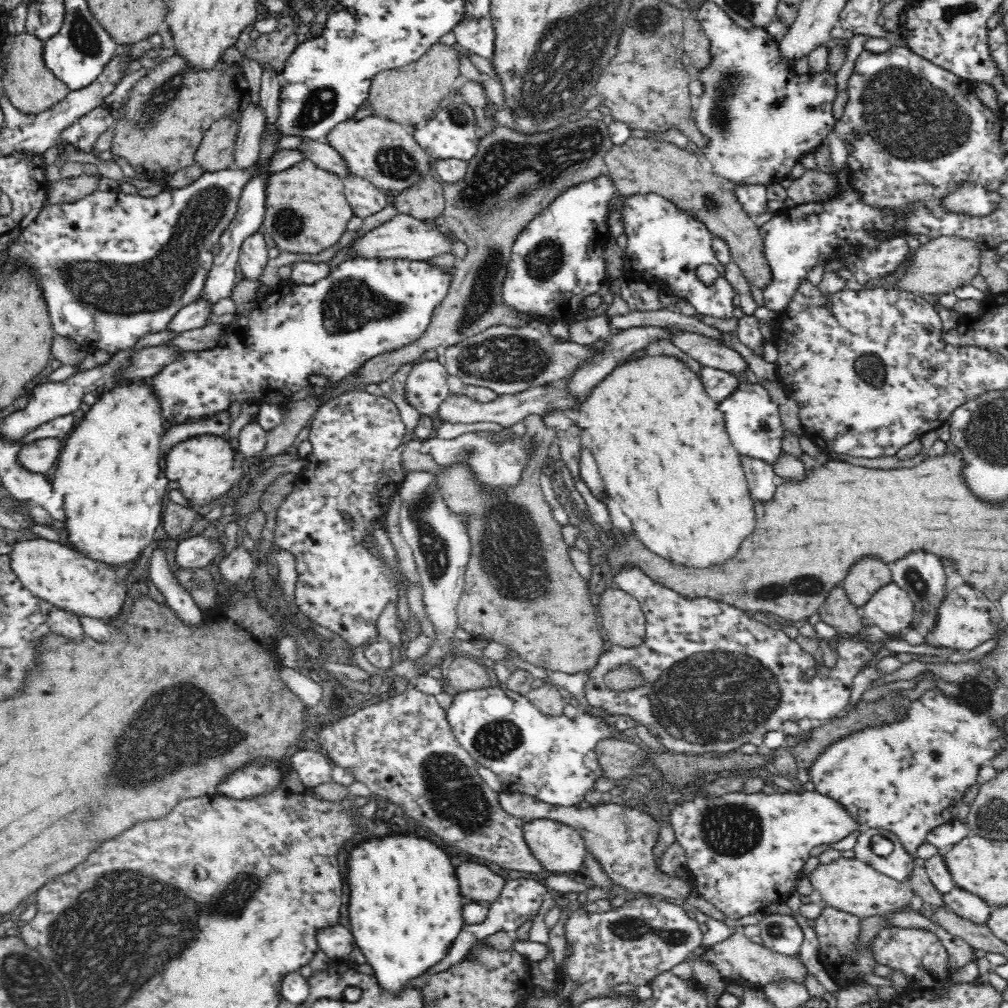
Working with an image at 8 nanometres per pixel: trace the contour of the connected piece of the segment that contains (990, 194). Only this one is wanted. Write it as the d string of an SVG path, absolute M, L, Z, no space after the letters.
M962 179L955 184L956 188L950 194L939 200L939 208L954 214L969 214L970 217L988 216L1000 206L1002 194L989 190L980 183Z

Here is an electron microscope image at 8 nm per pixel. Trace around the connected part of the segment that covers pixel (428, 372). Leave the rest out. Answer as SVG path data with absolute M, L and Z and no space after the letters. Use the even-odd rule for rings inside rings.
M438 360L412 363L405 384L408 403L422 416L435 417L442 402L451 394L447 378L447 369Z

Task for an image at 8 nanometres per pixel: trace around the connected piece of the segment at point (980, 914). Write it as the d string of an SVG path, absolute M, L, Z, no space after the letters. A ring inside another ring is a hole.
M954 888L942 895L942 901L953 914L975 923L986 924L991 915L992 908L982 898L966 890Z

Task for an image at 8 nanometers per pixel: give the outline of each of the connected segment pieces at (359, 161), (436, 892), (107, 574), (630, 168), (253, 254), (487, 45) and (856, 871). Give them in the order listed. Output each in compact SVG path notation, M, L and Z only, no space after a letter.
M371 114L354 120L349 118L339 122L323 140L339 154L350 175L369 180L378 189L391 194L402 192L430 170L430 156L413 137L412 131L402 123Z
M390 832L382 837L368 838L366 842L362 842L362 846L358 846L356 850L350 852L354 858L348 860L348 868L350 868L350 872L352 872L352 874L348 876L348 884L350 884L350 888L352 888L352 890L350 890L350 906L348 906L348 908L350 908L352 934L354 934L354 938L356 938L356 945L358 945L362 954L364 954L364 958L366 958L366 964L374 970L373 977L376 982L378 982L382 994L386 994L386 996L398 996L398 994L402 992L402 988L408 988L408 986L412 984L412 980L420 978L424 972L428 974L438 962L441 962L444 956L449 954L449 951L453 948L455 941L461 934L462 927L465 925L465 921L463 920L463 906L465 905L465 901L462 895L460 895L458 879L455 878L456 868L450 862L451 853L432 843L425 837L420 837L417 833L408 833L416 834L416 838L414 838L414 836L404 836L404 834L405 833Z
M44 538L20 540L12 544L8 557L11 571L24 588L38 598L74 611L79 617L86 615L102 620L114 618L129 591L126 581L120 579L114 569L110 569L106 564L89 560L65 543L60 544Z
M633 135L626 142L612 145L606 153L606 170L617 186L617 195L660 194L673 204L693 215L697 222L706 223L713 235L726 239L731 260L740 265L744 276L758 290L764 291L774 282L774 273L763 251L763 238L755 219L749 215L734 197L733 190L716 176L707 165L690 150L674 143Z
M254 231L243 238L238 262L244 278L258 280L262 276L269 260L268 249L270 246L269 239L259 231Z
M464 16L452 31L462 48L482 58L492 58L494 31L490 17Z
M849 854L833 860L830 864L818 865L809 875L809 879L818 901L823 906L832 906L843 912L860 915L862 918L884 916L892 911L905 910L916 895L907 882L896 881L880 874Z

